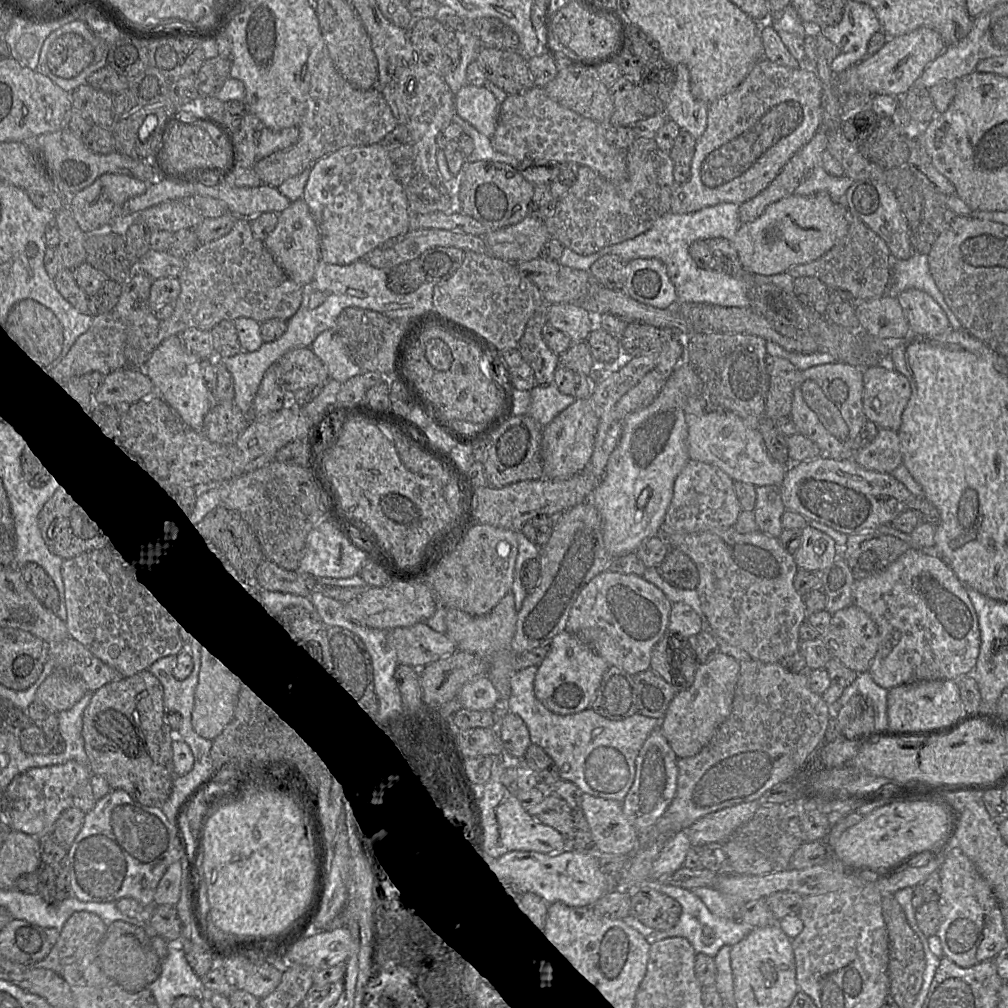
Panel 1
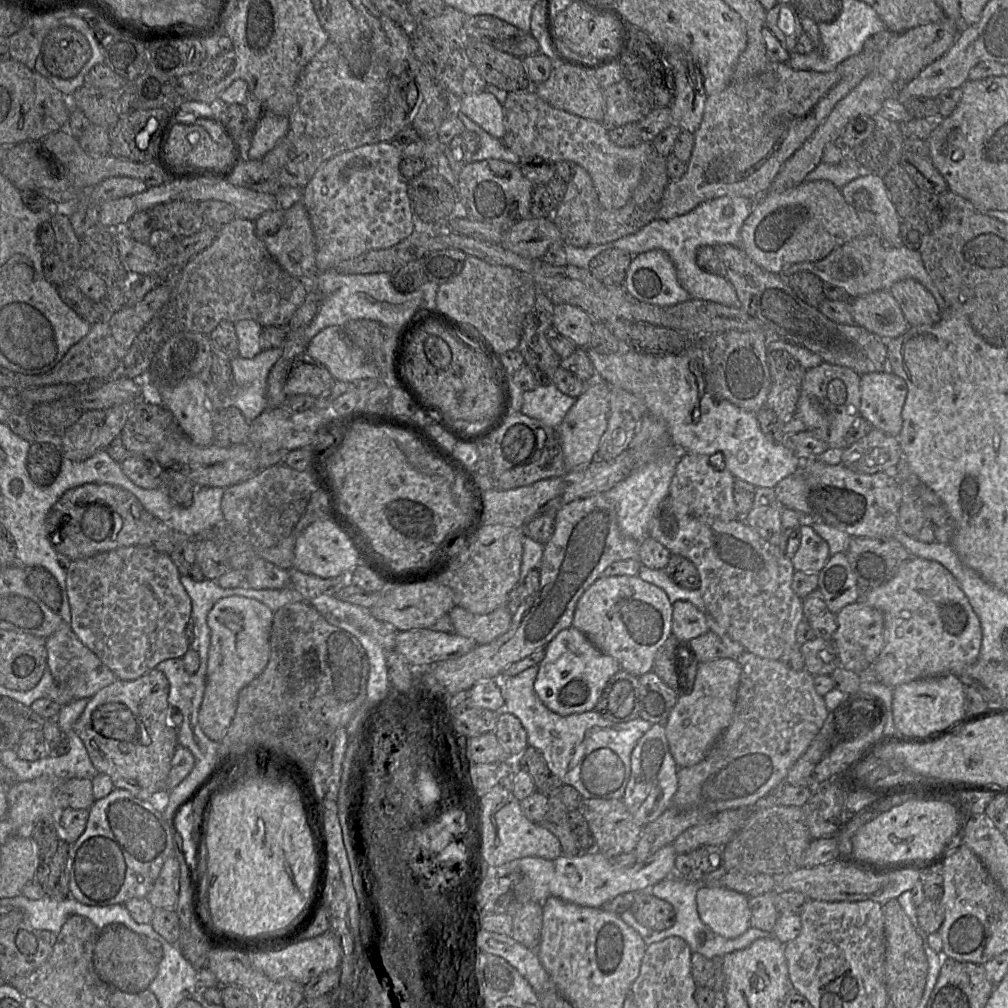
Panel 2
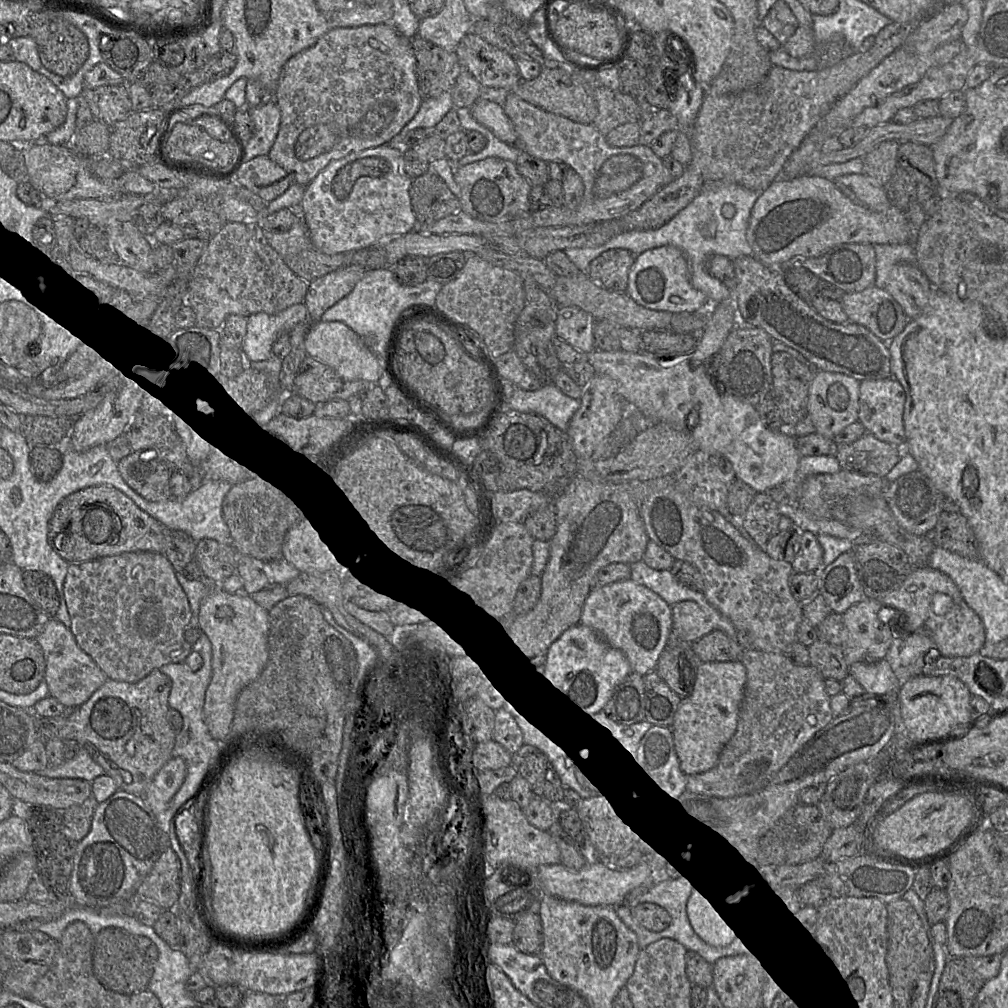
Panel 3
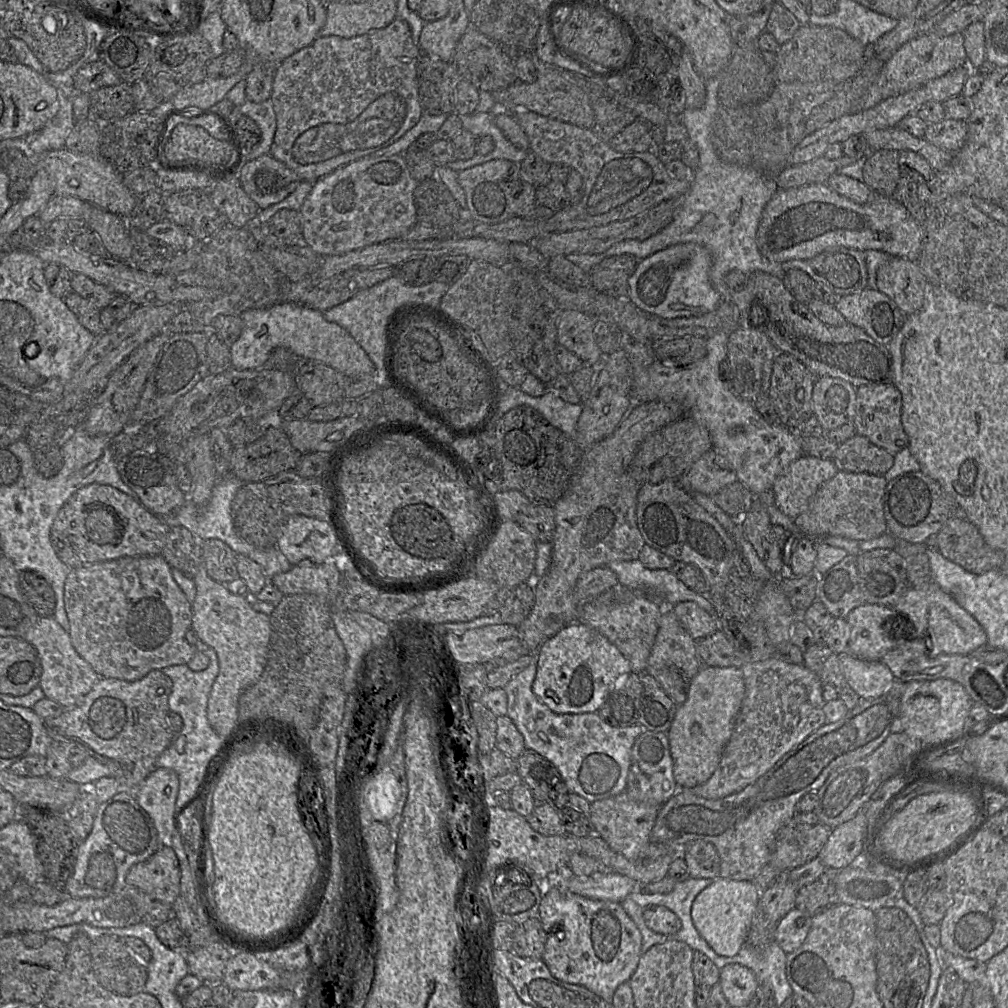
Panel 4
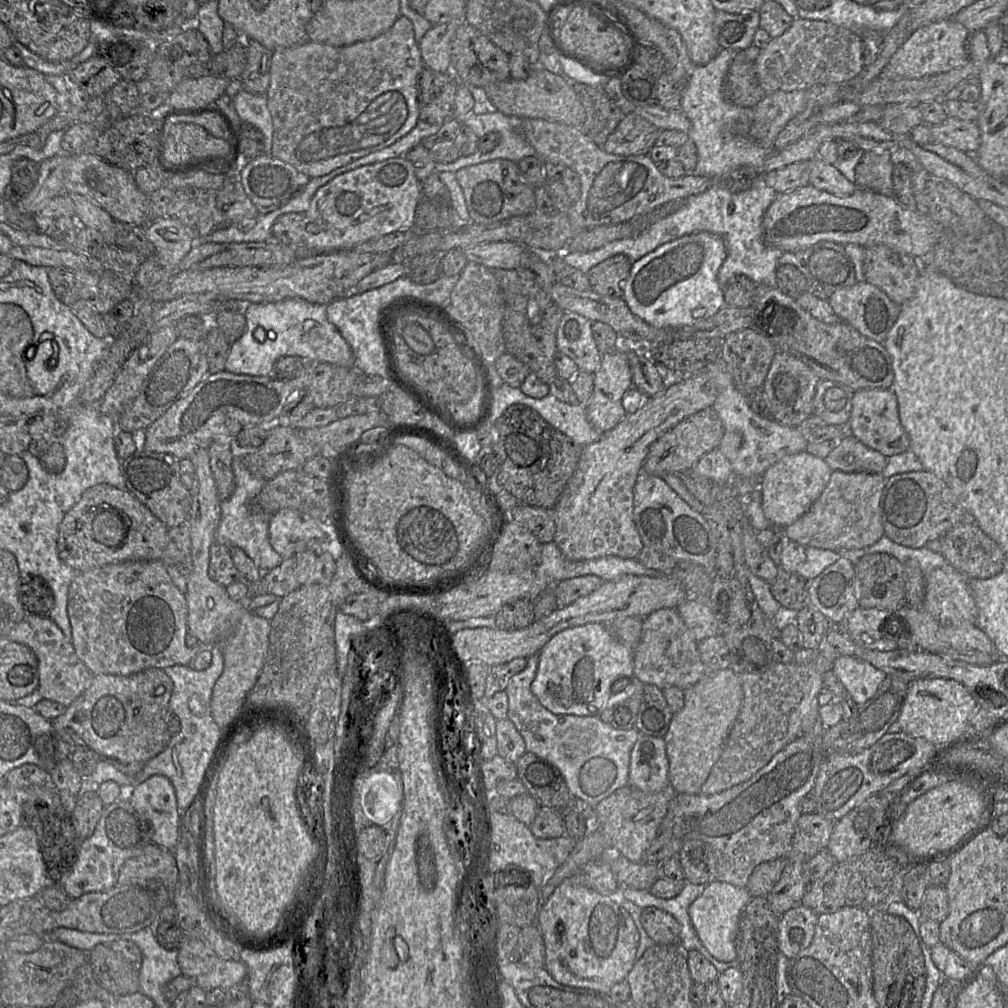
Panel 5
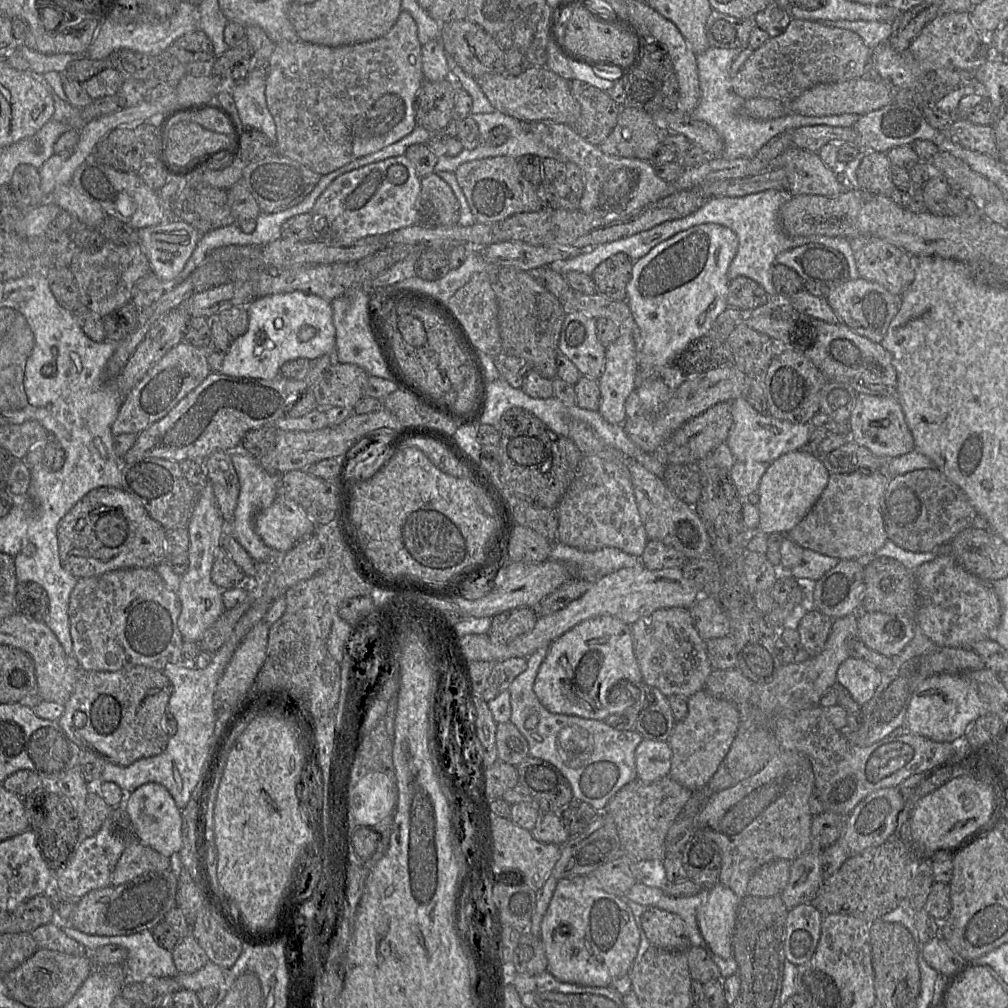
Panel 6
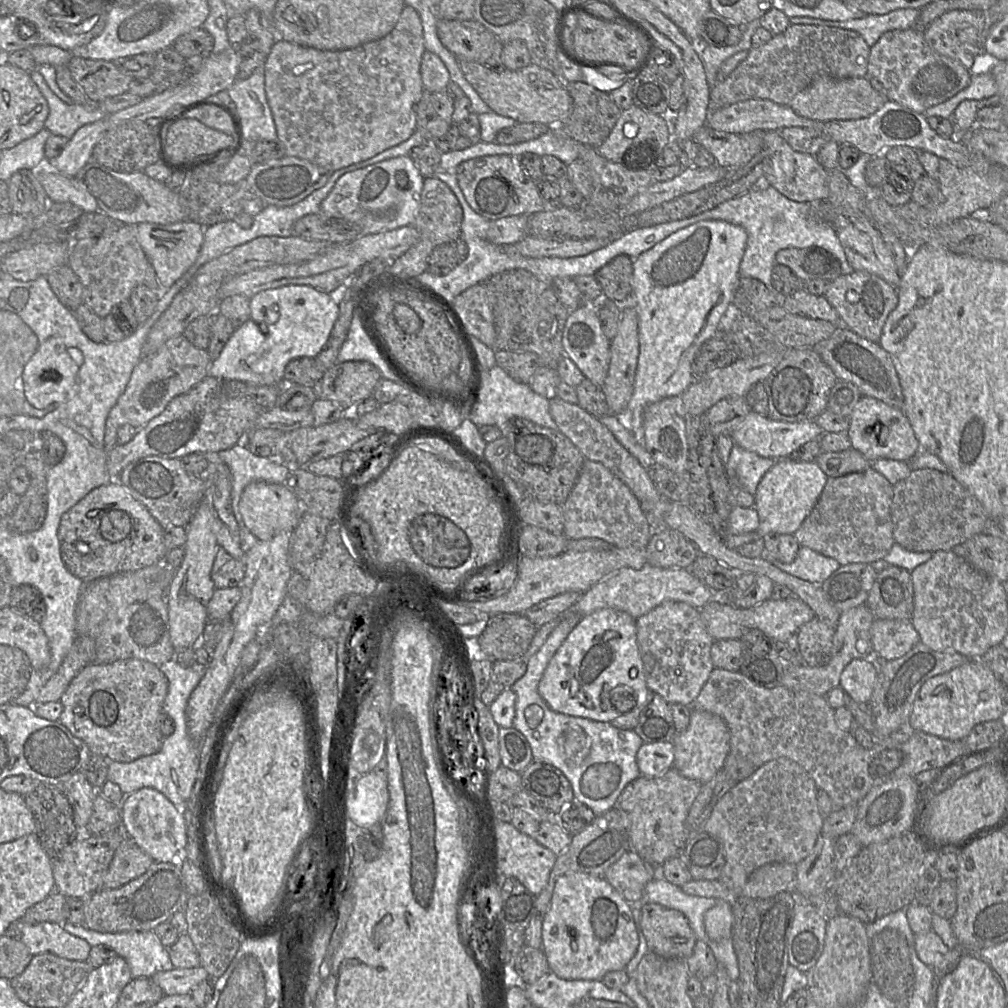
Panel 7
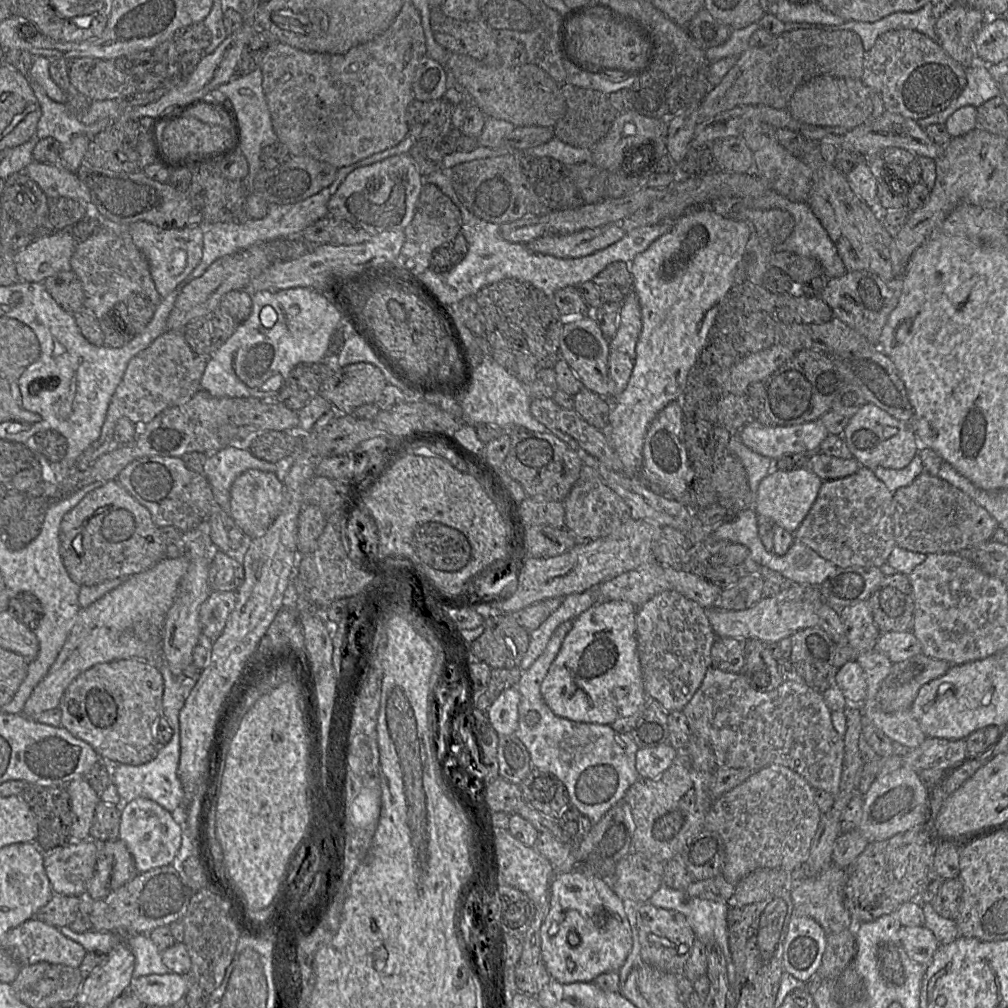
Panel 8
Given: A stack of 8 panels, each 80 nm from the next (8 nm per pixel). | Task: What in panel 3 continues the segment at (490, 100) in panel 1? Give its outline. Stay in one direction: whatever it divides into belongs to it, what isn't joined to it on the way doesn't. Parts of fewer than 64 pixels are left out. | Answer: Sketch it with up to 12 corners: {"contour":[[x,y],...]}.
{"contour":[[479,99],[473,117],[498,139],[516,145],[517,133],[503,105]]}

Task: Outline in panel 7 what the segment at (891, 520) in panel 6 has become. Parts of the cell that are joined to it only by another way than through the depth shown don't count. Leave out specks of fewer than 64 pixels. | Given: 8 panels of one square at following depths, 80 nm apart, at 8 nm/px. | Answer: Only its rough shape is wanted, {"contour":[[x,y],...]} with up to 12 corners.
{"contour":[[948,472],[893,485],[895,542],[951,551],[983,533],[981,502]]}

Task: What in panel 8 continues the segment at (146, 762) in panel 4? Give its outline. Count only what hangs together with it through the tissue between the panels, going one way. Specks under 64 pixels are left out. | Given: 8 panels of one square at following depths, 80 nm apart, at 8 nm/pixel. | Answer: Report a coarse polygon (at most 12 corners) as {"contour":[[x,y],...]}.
{"contour":[[139,659],[66,689],[61,726],[105,762],[157,755],[164,679]]}

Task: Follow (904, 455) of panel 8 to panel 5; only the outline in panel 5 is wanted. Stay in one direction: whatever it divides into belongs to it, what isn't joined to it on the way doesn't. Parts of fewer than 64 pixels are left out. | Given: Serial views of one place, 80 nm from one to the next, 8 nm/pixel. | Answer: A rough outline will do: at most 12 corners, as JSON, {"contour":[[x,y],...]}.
{"contour":[[891,388],[854,392],[851,435],[887,457],[910,448]]}

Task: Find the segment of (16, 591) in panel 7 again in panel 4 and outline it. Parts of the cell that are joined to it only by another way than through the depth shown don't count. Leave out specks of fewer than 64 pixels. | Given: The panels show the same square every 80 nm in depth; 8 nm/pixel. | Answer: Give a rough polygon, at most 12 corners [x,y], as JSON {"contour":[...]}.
{"contour":[[20,571],[19,588],[39,618],[53,617],[55,592],[42,574]]}

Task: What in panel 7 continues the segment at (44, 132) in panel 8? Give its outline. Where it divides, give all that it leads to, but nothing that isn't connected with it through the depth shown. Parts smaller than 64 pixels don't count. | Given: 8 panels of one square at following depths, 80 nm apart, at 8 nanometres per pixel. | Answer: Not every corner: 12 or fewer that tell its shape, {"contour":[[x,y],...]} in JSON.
{"contour":[[37,69],[30,77],[48,103],[44,128],[70,139],[80,127],[112,114],[64,103]]}

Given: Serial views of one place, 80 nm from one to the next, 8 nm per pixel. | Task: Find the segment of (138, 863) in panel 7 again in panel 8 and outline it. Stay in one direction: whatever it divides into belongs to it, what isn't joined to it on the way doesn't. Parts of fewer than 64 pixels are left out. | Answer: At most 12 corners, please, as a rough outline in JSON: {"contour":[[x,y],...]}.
{"contour":[[124,841],[97,844],[86,891],[104,899],[138,874]]}

